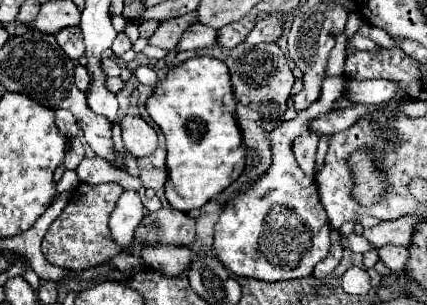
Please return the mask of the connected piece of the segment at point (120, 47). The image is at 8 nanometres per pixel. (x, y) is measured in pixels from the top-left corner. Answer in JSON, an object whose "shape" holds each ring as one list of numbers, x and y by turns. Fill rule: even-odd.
{"shape":[[124,32,117,33,117,37,115,37,115,42,113,43,111,50,118,58,121,57,125,51,129,51,131,49,131,41,127,39,127,35]]}

